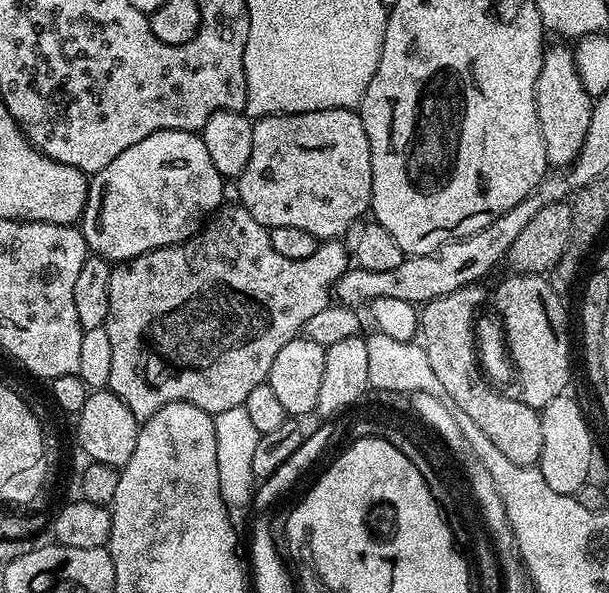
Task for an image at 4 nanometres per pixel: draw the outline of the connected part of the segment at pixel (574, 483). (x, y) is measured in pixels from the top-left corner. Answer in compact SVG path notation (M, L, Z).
M571 394L559 395L550 405L540 411L542 425L542 453L538 469L554 489L554 493L575 495L585 483L589 482L592 471L592 431L584 420L584 411L571 399Z

